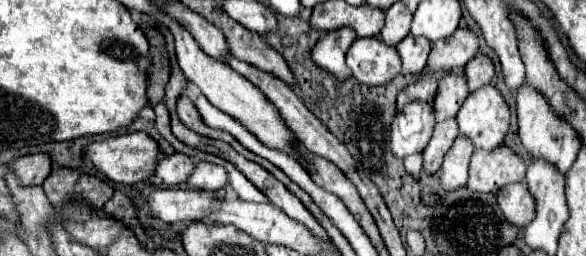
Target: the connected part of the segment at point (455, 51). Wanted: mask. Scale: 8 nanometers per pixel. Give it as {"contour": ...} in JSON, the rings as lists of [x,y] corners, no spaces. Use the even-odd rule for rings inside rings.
{"contour":[[[457,28],[455,34],[451,34],[451,38],[439,40],[431,46],[427,66],[435,72],[451,72],[453,68],[463,68],[477,54],[477,50],[479,50],[479,38],[469,28]]]}

